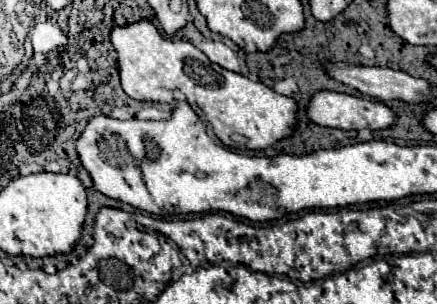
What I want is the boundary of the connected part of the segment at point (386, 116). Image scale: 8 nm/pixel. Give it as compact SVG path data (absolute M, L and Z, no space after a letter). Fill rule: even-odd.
M320 91L308 105L308 117L324 127L380 131L396 123L396 113L382 101Z

